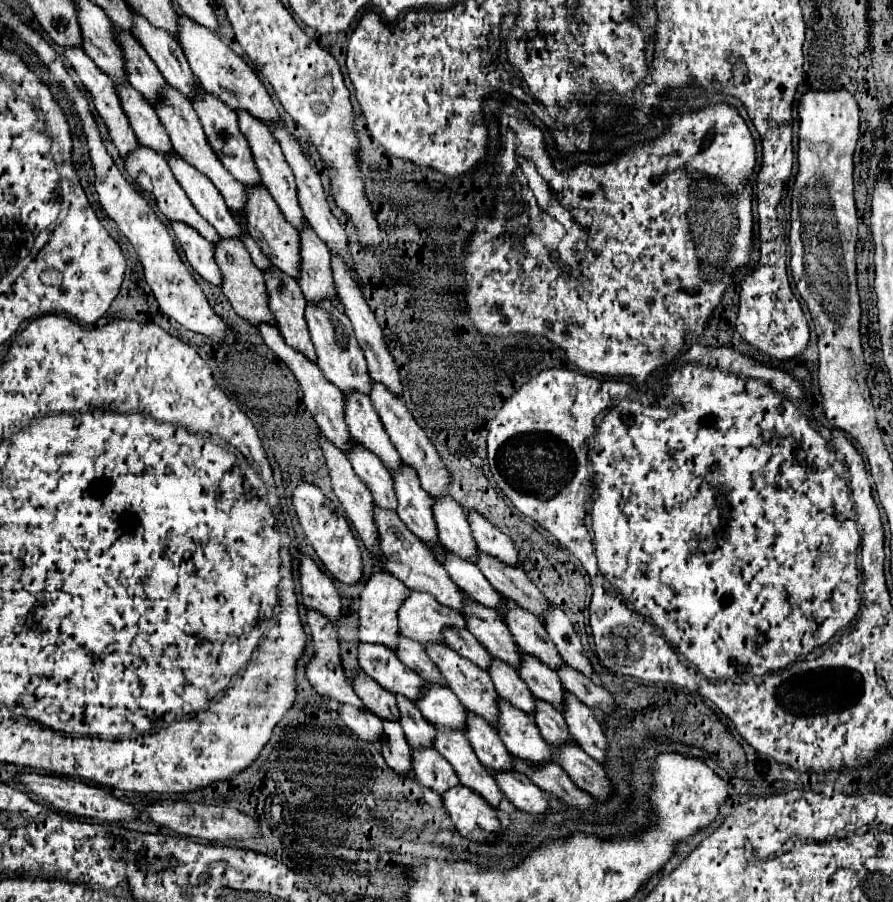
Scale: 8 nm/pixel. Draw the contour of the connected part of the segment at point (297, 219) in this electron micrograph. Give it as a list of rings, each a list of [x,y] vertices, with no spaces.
[[[238,112],[238,120],[240,120],[240,130],[242,134],[246,136],[250,148],[252,148],[252,156],[254,156],[254,162],[256,162],[256,168],[260,172],[260,178],[264,182],[264,186],[268,188],[268,192],[272,194],[272,198],[276,200],[278,208],[284,212],[286,220],[298,230],[302,232],[306,228],[306,218],[304,214],[300,212],[300,204],[296,200],[296,182],[294,182],[294,176],[292,176],[292,170],[288,168],[288,162],[284,160],[284,154],[280,152],[280,144],[278,140],[268,132],[268,128],[264,128],[264,124],[260,124],[256,118],[252,118],[248,112]]]

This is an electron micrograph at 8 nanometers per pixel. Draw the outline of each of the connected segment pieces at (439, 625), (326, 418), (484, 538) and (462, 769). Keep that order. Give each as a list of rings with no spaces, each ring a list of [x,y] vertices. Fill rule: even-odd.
[[[410,592],[412,596],[402,604],[402,608],[398,610],[398,624],[400,624],[400,632],[404,636],[408,636],[410,640],[416,640],[420,644],[444,644],[444,636],[442,632],[446,628],[466,628],[464,624],[464,616],[460,612],[454,612],[452,608],[446,608],[442,604],[438,604],[430,594],[420,594],[420,592]]]
[[[260,324],[258,330],[260,330],[260,334],[262,334],[266,346],[268,346],[280,360],[284,360],[284,362],[288,364],[288,368],[294,372],[296,380],[300,382],[300,386],[302,386],[302,390],[304,390],[304,404],[306,404],[306,408],[312,412],[312,416],[314,416],[314,420],[318,422],[322,434],[324,434],[338,450],[342,450],[342,452],[346,454],[346,452],[352,448],[352,446],[350,446],[350,444],[352,444],[352,436],[350,436],[348,424],[346,424],[346,420],[344,420],[344,394],[342,394],[334,384],[330,384],[330,382],[324,378],[324,374],[320,372],[320,368],[318,368],[316,364],[312,364],[310,360],[306,360],[300,352],[292,350],[292,348],[284,342],[284,338],[280,336],[278,328],[272,328],[272,326],[268,326],[268,324]]]
[[[476,512],[468,514],[468,522],[472,526],[472,532],[478,542],[480,552],[494,556],[502,564],[508,564],[508,566],[516,566],[520,562],[514,542],[506,534],[502,534],[496,526],[492,526],[484,516],[480,516]]]
[[[436,732],[434,748],[452,764],[452,768],[456,768],[460,784],[480,794],[492,808],[498,808],[504,800],[504,792],[498,788],[492,774],[484,772],[484,766],[476,760],[476,754],[468,744],[468,738],[460,732]]]

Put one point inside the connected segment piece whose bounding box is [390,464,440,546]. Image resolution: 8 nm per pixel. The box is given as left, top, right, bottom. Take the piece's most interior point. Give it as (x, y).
(414, 506)

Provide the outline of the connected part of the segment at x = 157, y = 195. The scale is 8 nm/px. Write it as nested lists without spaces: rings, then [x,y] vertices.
[[[138,146],[138,150],[134,154],[130,154],[130,158],[126,160],[126,170],[128,174],[138,182],[138,176],[140,174],[146,174],[150,178],[150,190],[146,190],[146,196],[152,198],[158,206],[158,210],[168,218],[168,220],[178,220],[178,222],[184,222],[192,228],[196,228],[200,232],[200,236],[204,236],[210,244],[218,244],[220,242],[220,236],[216,236],[216,230],[204,220],[200,218],[200,214],[196,212],[196,208],[192,208],[192,202],[188,200],[188,196],[184,196],[184,190],[180,188],[180,184],[176,182],[176,178],[172,176],[172,170],[168,168],[168,162],[162,154],[156,154],[154,150],[146,148],[146,146]]]

